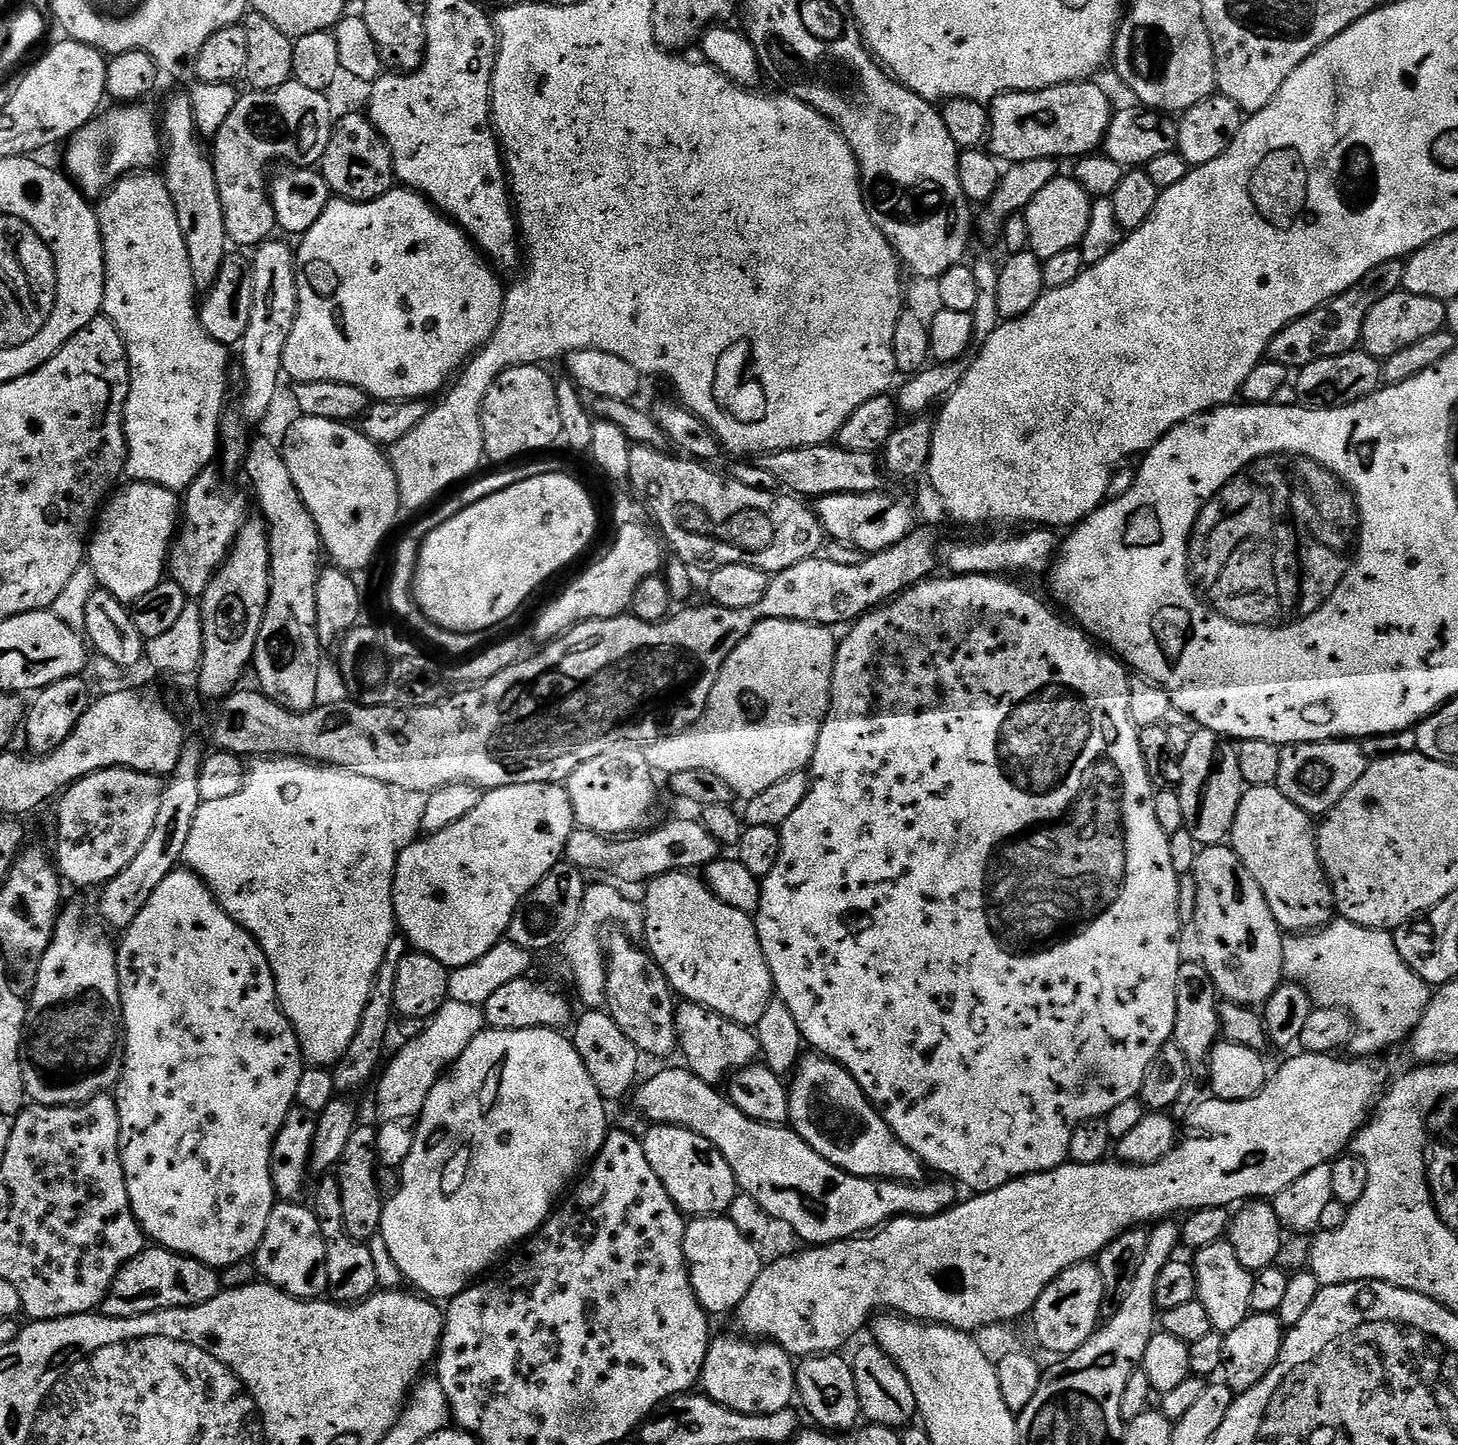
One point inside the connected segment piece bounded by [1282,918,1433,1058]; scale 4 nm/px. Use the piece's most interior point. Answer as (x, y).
(1358, 970)

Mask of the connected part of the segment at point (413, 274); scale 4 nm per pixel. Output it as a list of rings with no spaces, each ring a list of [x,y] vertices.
[[[396,186],[385,196],[379,196],[377,200],[361,204],[353,200],[329,199],[322,218],[318,218],[318,222],[314,222],[314,226],[310,226],[310,230],[304,233],[299,244],[294,252],[298,310],[296,311],[294,330],[290,330],[290,338],[284,347],[283,370],[283,375],[287,379],[289,376],[296,384],[326,382],[327,380],[346,382],[350,386],[358,386],[363,392],[367,392],[373,401],[424,400],[429,398],[428,396],[434,395],[435,392],[443,393],[445,391],[453,373],[463,369],[464,365],[492,339],[494,330],[500,321],[506,288],[505,285],[500,285],[500,280],[496,277],[497,269],[493,267],[488,257],[472,243],[472,239],[456,225],[454,220],[441,215],[438,209],[419,192],[411,191],[403,186]]]

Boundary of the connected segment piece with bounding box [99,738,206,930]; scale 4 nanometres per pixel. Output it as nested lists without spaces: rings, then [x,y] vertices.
[[[185,739],[184,749],[178,758],[178,766],[163,781],[162,802],[158,802],[158,818],[154,818],[154,830],[146,838],[146,846],[138,850],[138,858],[126,866],[113,880],[99,889],[100,916],[112,928],[128,928],[134,918],[150,902],[150,894],[162,886],[162,882],[181,867],[186,850],[186,841],[190,839],[190,826],[194,826],[194,814],[201,806],[198,778],[202,774],[206,749],[200,740]]]

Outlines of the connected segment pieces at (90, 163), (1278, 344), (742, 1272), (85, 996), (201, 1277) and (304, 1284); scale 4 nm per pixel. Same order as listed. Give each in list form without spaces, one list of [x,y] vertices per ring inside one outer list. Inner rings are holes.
[[[143,103],[112,106],[108,113],[97,115],[66,141],[64,164],[73,184],[89,198],[99,198],[110,185],[133,172],[148,170],[162,156],[162,132],[158,120]]]
[[[1391,260],[1366,274],[1360,284],[1354,285],[1330,302],[1318,306],[1310,314],[1290,322],[1270,342],[1267,359],[1286,366],[1289,370],[1299,370],[1318,362],[1322,358],[1334,358],[1338,354],[1353,351],[1362,341],[1362,326],[1366,326],[1366,314],[1390,294],[1401,291],[1404,282],[1404,260]]]
[[[727,1215],[698,1216],[685,1223],[684,1257],[688,1263],[688,1277],[705,1312],[716,1317],[739,1309],[762,1267],[760,1252],[756,1248],[759,1247],[738,1230]]]
[[[72,904],[63,909],[60,919],[56,923],[56,932],[53,940],[45,954],[39,960],[34,969],[37,982],[30,995],[30,1007],[28,1010],[28,1027],[26,1029],[26,1044],[23,1059],[26,1061],[24,1070],[24,1081],[28,1096],[35,1103],[45,1104],[51,1108],[71,1108],[74,1104],[85,1104],[94,1099],[95,1096],[102,1096],[111,1093],[120,1082],[120,1073],[124,1070],[124,1041],[122,1029],[124,1027],[124,1007],[120,997],[120,983],[118,982],[118,970],[116,969],[116,948],[95,928],[92,924],[84,924],[84,912],[78,905]]]
[[[145,1247],[133,1260],[126,1262],[114,1278],[102,1305],[103,1315],[125,1320],[131,1316],[149,1316],[166,1308],[193,1308],[210,1302],[222,1291],[220,1272],[209,1264],[189,1256],[180,1256],[169,1248]]]
[[[280,1202],[272,1209],[270,1222],[266,1222],[266,1234],[254,1257],[261,1281],[279,1288],[296,1300],[314,1300],[328,1291],[326,1278],[326,1242],[322,1242],[322,1230],[311,1207],[300,1202]]]

